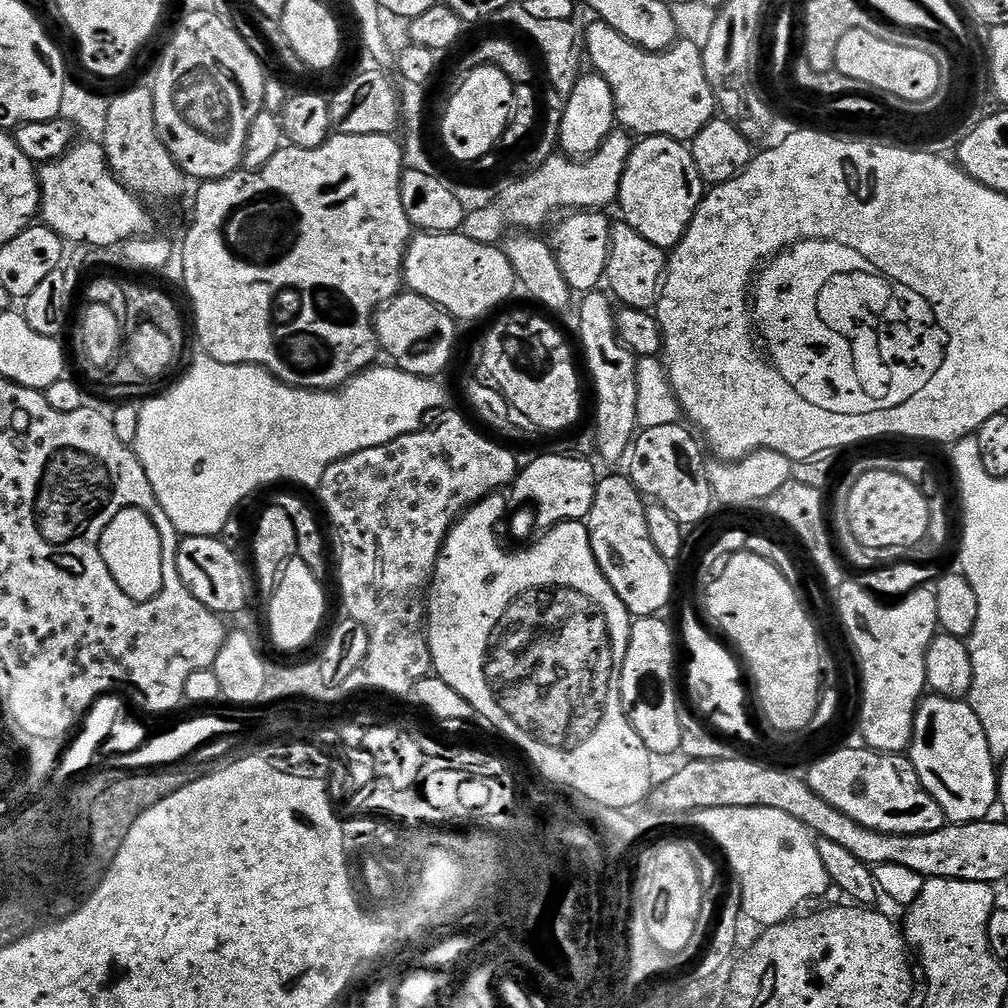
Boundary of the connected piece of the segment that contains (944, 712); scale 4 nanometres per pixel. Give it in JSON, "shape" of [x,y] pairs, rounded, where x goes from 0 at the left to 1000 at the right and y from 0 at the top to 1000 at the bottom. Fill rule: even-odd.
{"shape":[[[928,688],[914,693],[905,725],[903,753],[915,780],[929,793],[943,816],[965,817],[985,809],[984,801],[987,803],[990,798],[990,758],[980,739],[978,724],[974,724],[974,716],[970,716],[970,708],[966,708],[959,693],[943,694]]]}

